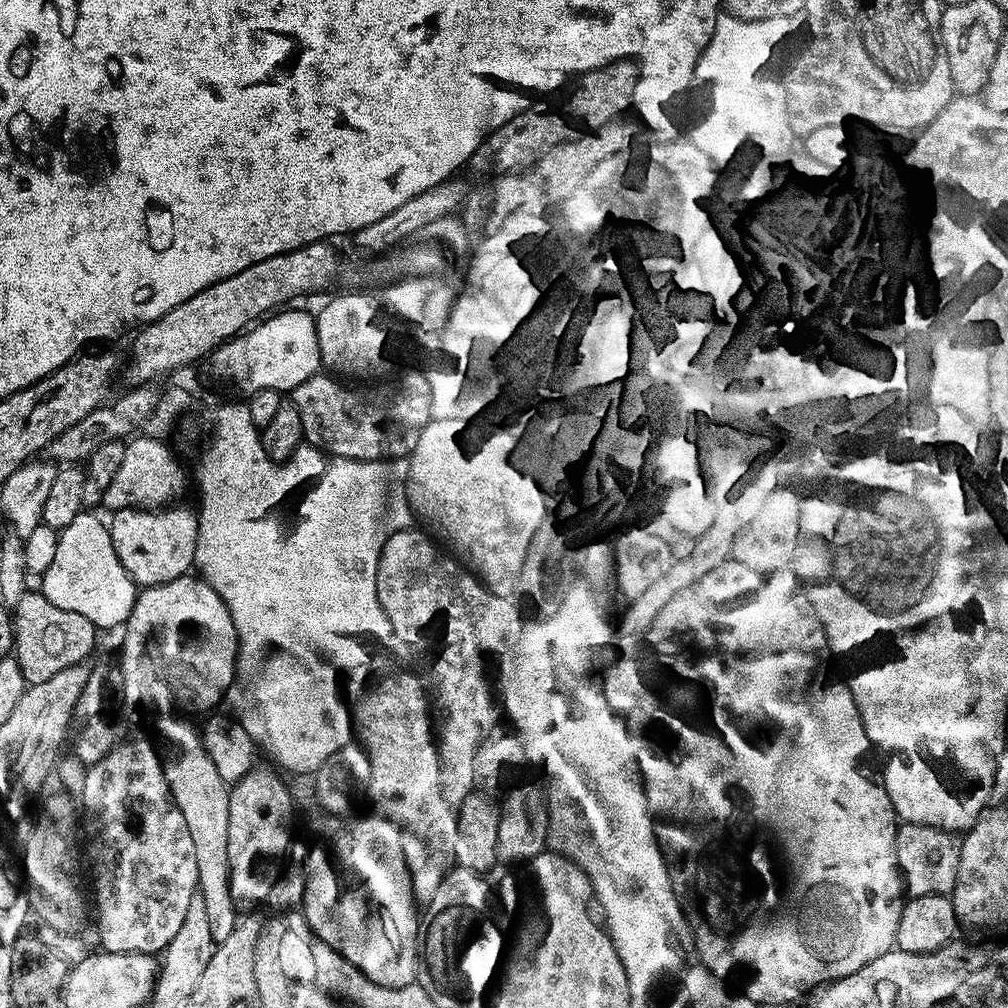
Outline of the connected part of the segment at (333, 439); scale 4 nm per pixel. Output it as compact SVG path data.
M423 371L408 372L401 378L400 384L389 388L347 388L332 374L317 374L290 392L290 403L302 417L304 439L313 448L328 453L329 456L341 456L347 460L398 460L411 457L422 430L434 418L431 406L431 388L427 375Z

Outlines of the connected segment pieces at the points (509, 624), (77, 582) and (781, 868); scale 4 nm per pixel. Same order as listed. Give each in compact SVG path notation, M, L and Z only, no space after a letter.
M416 526L398 530L398 534L394 534L386 542L386 546L382 546L382 558L378 562L376 593L378 594L378 602L384 607L384 613L388 616L392 635L386 641L388 649L381 656L379 653L375 657L370 679L362 695L355 701L354 736L368 756L370 778L368 779L366 796L372 799L372 804L376 807L373 809L399 830L402 840L402 854L406 858L406 870L412 883L412 898L417 905L427 906L430 898L434 898L434 893L438 891L438 886L442 886L442 878L446 878L446 874L451 872L456 864L454 841L456 831L458 831L458 810L462 810L462 802L474 790L474 756L478 751L478 746L487 736L492 735L494 729L499 725L496 723L499 722L500 716L502 720L502 708L498 703L498 696L496 700L496 688L492 685L492 676L488 673L488 667L495 660L502 659L503 656L511 657L520 647L520 639L524 633L526 620L525 617L520 617L522 608L517 601L517 605L515 604L515 599L494 594L463 563L453 559L427 531Z
M81 510L70 526L59 529L58 551L50 566L42 574L44 597L62 610L74 610L82 618L90 618L97 629L119 629L128 621L130 610L138 595L138 585L126 574L118 554L114 554L114 542L109 525L91 511Z
M729 562L710 570L703 578L698 578L694 586L686 586L686 590L681 590L671 602L666 602L666 606L654 618L650 629L650 647L654 653L655 663L664 673L660 676L660 689L649 695L646 700L646 707L643 709L642 716L648 719L648 724L644 724L634 736L636 745L636 761L640 767L640 778L642 781L642 791L648 799L648 811L654 817L654 827L656 829L656 841L660 844L660 851L664 854L664 863L668 865L668 877L672 883L672 892L676 900L680 903L680 909L684 912L684 917L688 920L688 929L692 931L692 942L694 951L700 957L700 963L717 978L724 976L736 976L740 983L739 991L753 1000L757 1006L764 1004L788 1004L791 1000L796 1000L799 996L807 997L813 989L820 985L828 984L832 981L846 978L847 975L854 974L861 970L868 962L874 958L879 958L882 954L896 948L896 935L898 934L898 918L904 909L906 893L900 878L900 867L896 864L896 829L898 827L898 817L892 808L890 798L886 794L882 776L878 771L878 764L872 761L874 749L870 738L866 734L866 726L860 717L858 706L854 702L851 690L843 679L831 680L828 677L828 660L830 656L830 645L828 634L824 629L824 617L818 611L813 597L804 593L804 588L795 580L792 574L761 574L758 569L752 568L748 564L739 562Z

